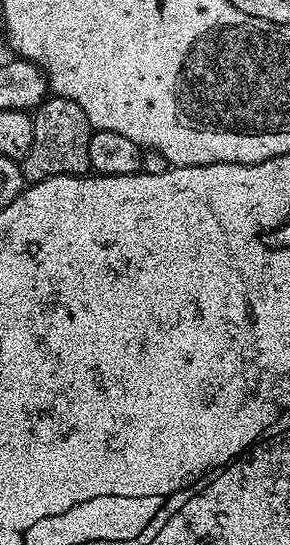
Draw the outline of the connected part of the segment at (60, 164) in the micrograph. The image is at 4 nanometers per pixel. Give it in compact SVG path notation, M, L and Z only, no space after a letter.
M48 95L33 112L33 146L21 161L23 178L28 185L54 176L86 176L91 172L89 138L93 129L85 110L64 96Z

